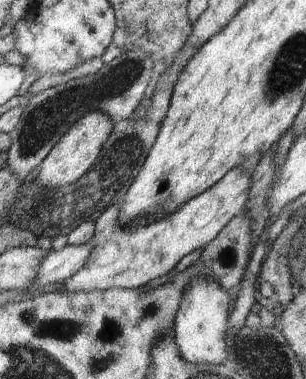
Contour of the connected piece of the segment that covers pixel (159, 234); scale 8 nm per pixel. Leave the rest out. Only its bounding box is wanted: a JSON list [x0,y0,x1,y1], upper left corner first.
[62,167,250,293]

